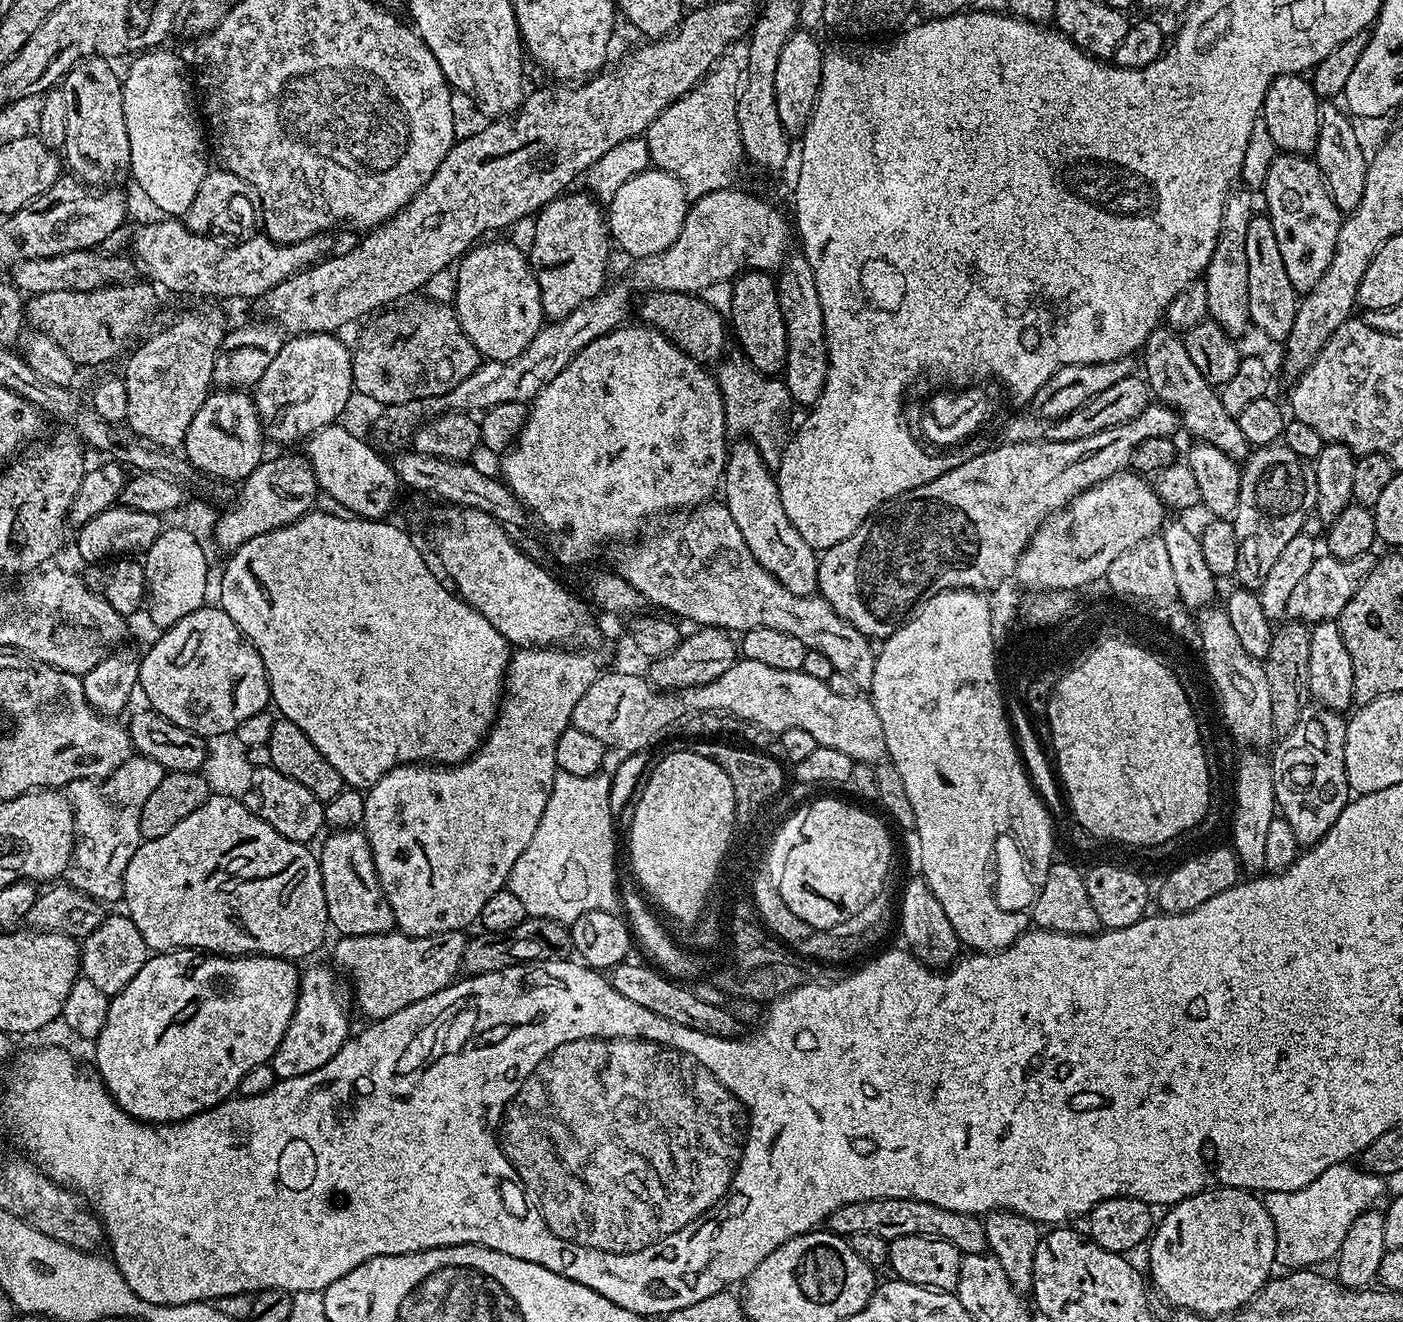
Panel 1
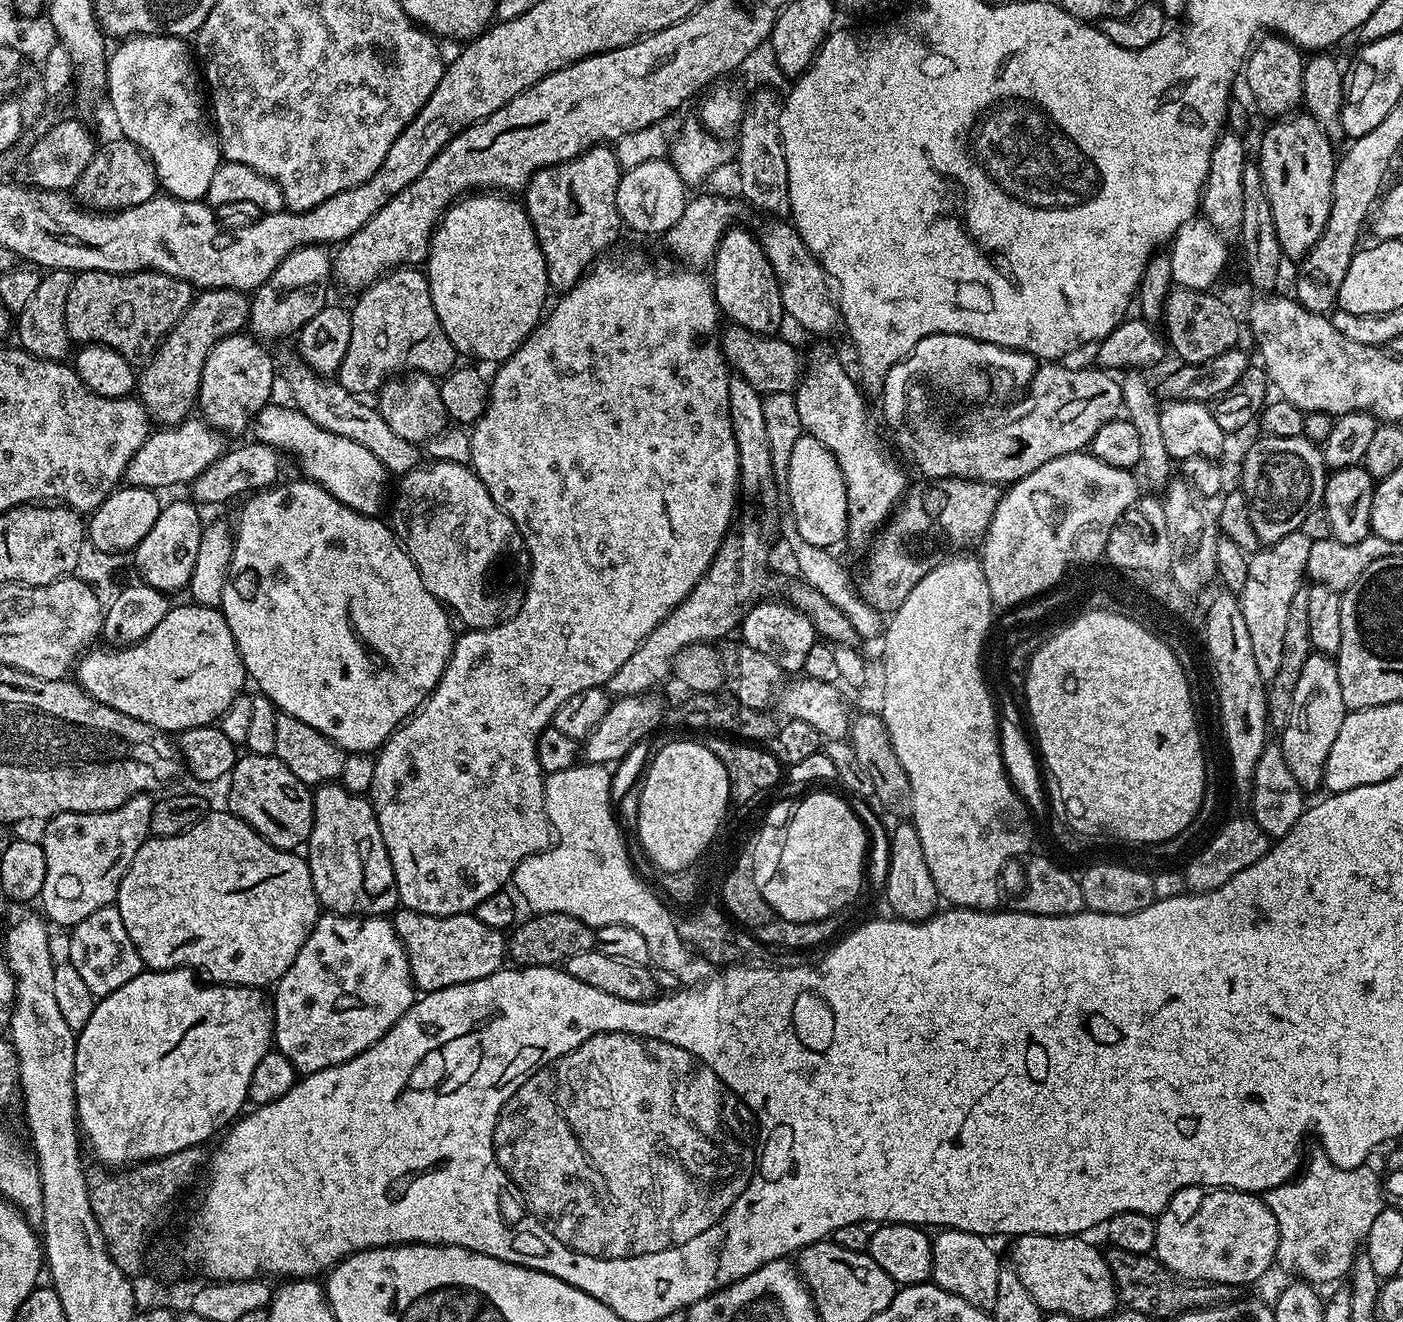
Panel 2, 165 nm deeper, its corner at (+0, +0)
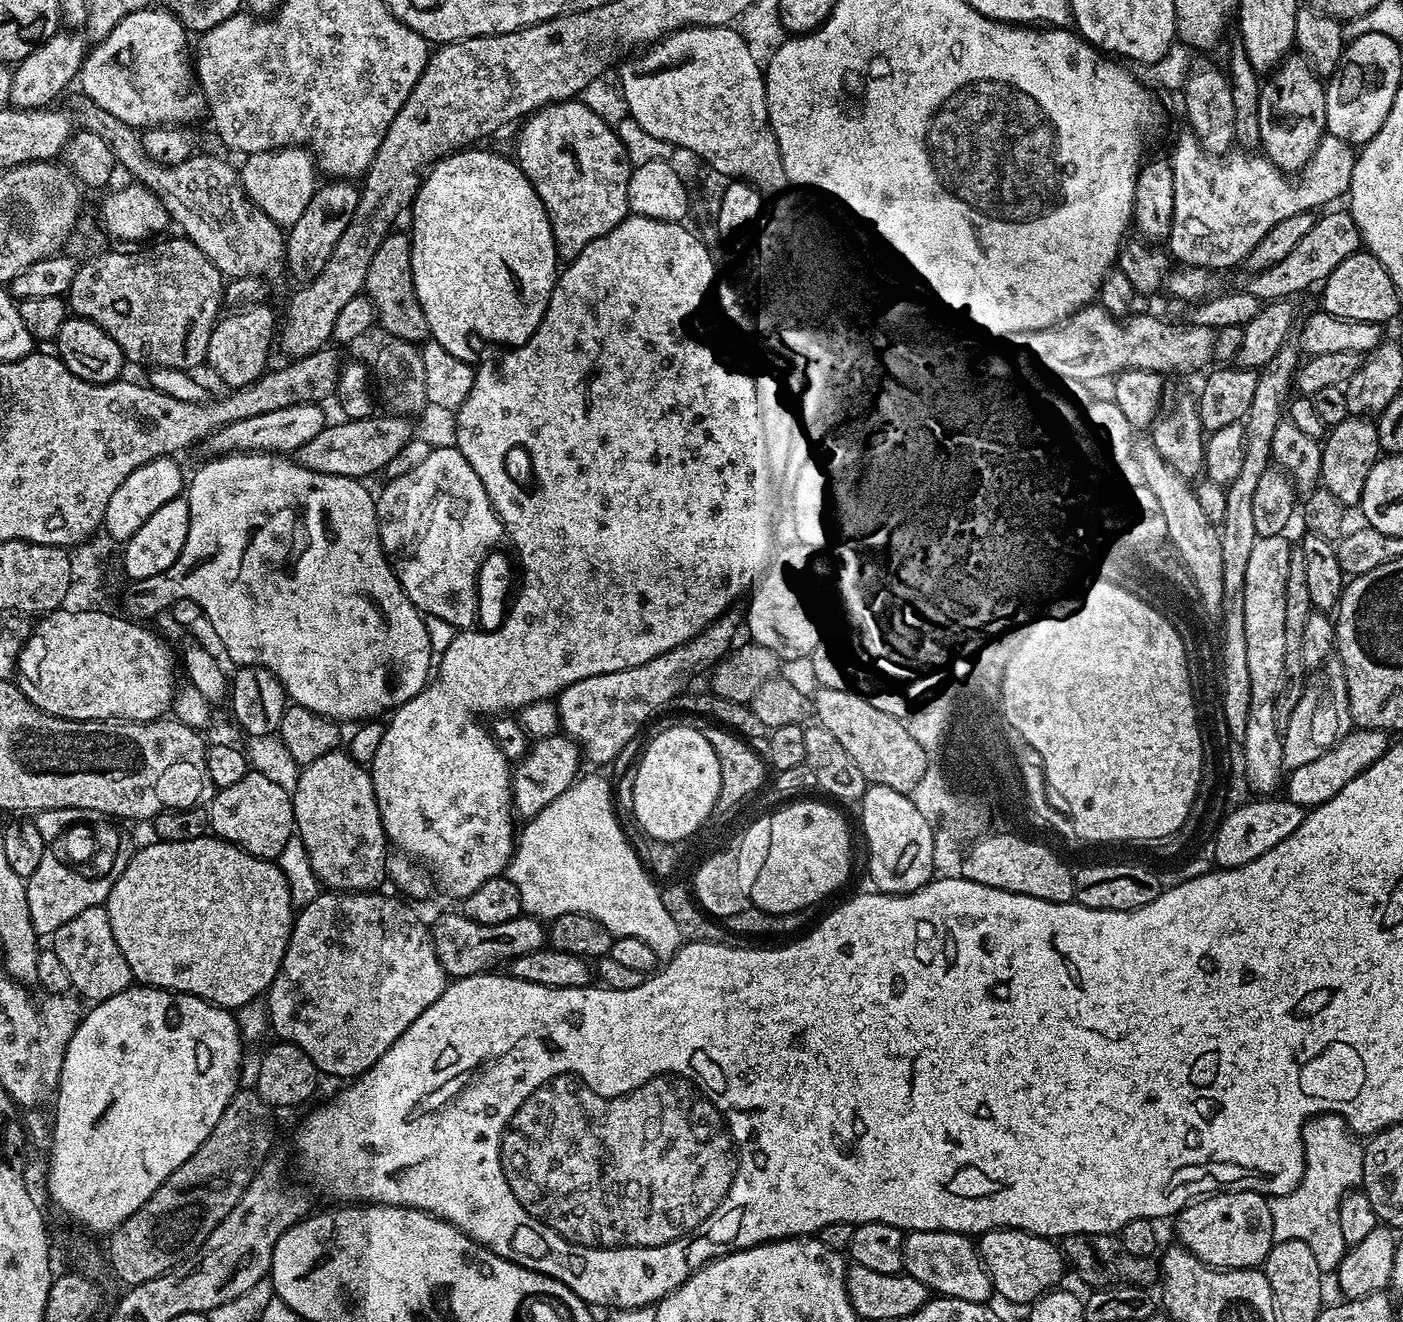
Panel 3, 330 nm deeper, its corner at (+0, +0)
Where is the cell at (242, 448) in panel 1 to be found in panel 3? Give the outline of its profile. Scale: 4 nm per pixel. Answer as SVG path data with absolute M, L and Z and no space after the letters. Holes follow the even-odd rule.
M263 302L232 310L229 316L221 315L212 328L206 364L220 375L222 383L229 384L227 386L229 389L235 390L253 384L269 367L268 351L271 350L272 344L274 348L274 333L278 328L278 316L275 316L267 308L268 306Z

